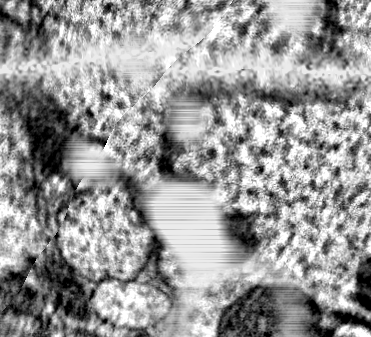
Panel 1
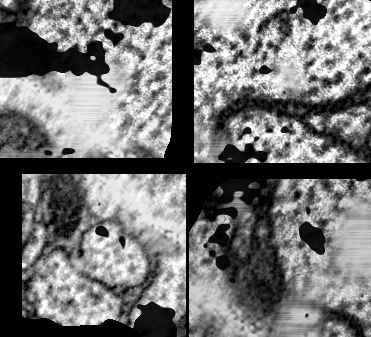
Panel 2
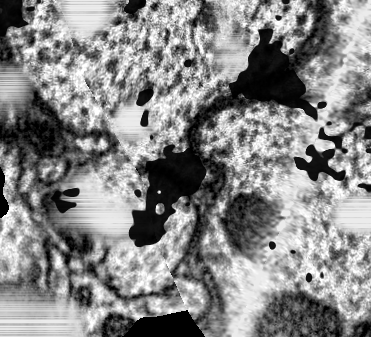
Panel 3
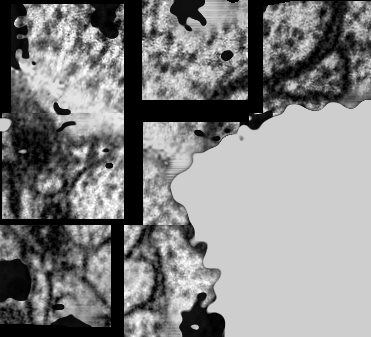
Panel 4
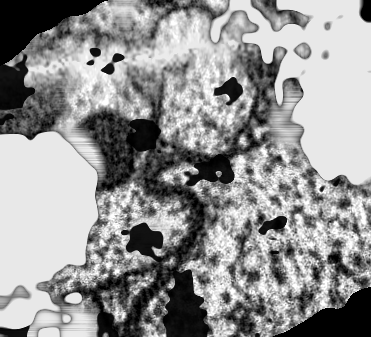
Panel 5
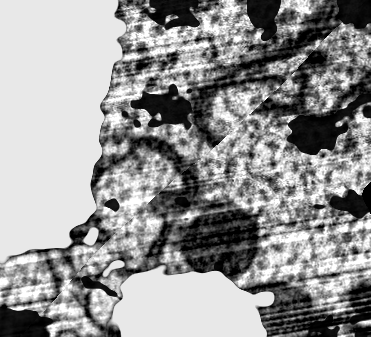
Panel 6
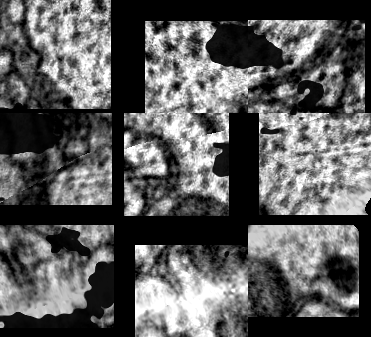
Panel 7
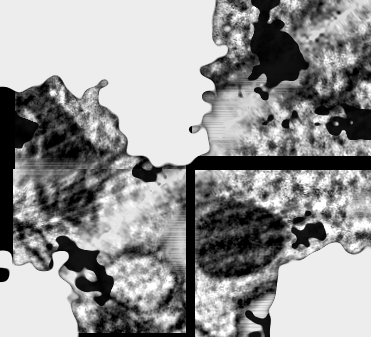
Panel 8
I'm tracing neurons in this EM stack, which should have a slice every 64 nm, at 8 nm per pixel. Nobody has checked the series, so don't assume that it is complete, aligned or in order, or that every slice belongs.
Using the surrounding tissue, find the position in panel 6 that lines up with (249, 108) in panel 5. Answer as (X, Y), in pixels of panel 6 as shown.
(103, 176)

